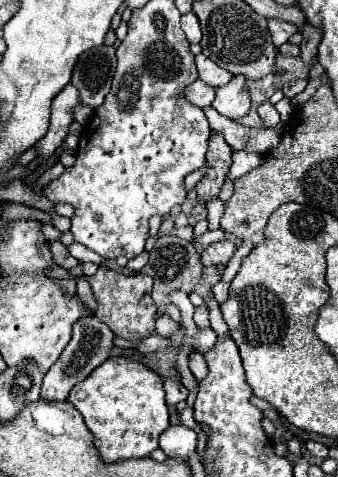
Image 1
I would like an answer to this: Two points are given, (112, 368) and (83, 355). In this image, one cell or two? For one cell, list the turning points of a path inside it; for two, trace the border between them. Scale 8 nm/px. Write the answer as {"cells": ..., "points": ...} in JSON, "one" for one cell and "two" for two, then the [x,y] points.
{"cells":"two","points":[[67,401],[70,390],[76,384],[85,380],[100,364],[103,364],[111,357]]}

